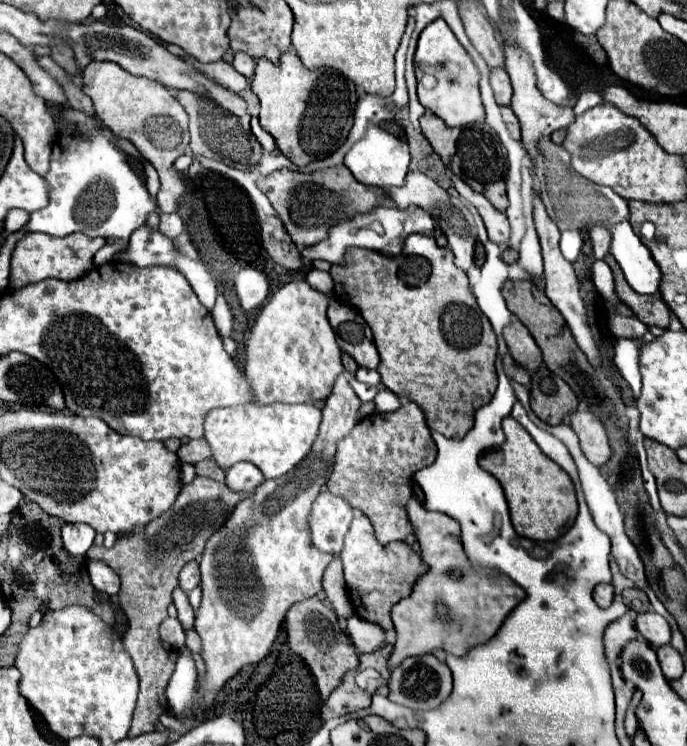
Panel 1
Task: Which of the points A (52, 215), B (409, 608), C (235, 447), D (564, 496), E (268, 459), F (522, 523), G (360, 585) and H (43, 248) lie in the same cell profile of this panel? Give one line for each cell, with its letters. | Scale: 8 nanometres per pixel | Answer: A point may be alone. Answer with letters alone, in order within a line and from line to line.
A
B
C E
D F
G
H

